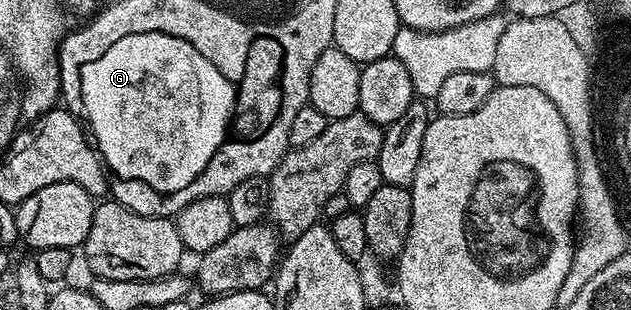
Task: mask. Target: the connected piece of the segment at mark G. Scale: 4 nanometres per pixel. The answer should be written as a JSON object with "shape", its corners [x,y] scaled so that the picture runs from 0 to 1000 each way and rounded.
{"shape":[[[217,103],[211,116],[192,116],[185,142],[162,152],[138,194],[146,200],[133,197],[127,210],[122,287],[132,326],[130,377],[165,539],[181,571],[184,561],[201,587],[222,587],[252,626],[301,616],[312,581],[319,510],[315,439],[303,445],[303,432],[361,442],[376,329],[363,329],[360,255],[344,232],[338,206],[331,206],[331,194],[309,200],[306,213],[306,187],[319,194],[319,174],[306,168],[306,148],[293,126],[252,103]]]}

